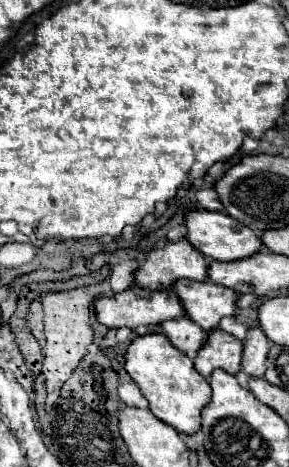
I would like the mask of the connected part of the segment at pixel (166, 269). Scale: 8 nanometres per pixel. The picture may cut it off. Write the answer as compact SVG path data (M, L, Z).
M169 241L161 249L145 253L141 265L135 271L133 285L141 289L169 289L177 279L205 281L207 261L189 245L189 241Z

